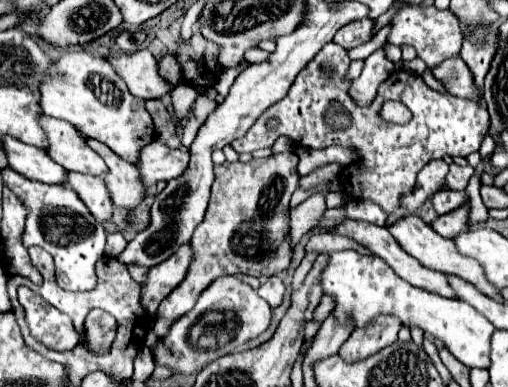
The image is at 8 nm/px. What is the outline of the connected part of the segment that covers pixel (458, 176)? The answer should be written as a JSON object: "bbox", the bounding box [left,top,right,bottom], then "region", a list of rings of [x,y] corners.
{"bbox":[446,163,474,189],"region":[[[456,163],[450,165],[450,173],[446,177],[446,185],[450,189],[466,189],[468,185],[468,179],[472,177],[474,169],[472,167],[458,167]]]}

